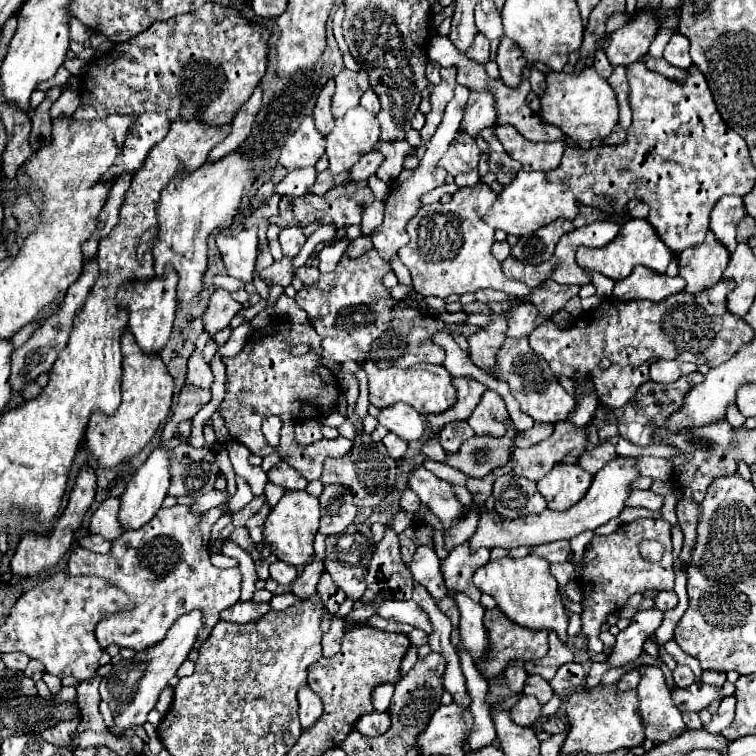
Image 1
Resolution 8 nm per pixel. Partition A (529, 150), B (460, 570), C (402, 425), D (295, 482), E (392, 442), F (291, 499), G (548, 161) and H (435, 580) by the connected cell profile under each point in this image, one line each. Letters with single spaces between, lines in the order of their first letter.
A G
B
C
D
E
F
H

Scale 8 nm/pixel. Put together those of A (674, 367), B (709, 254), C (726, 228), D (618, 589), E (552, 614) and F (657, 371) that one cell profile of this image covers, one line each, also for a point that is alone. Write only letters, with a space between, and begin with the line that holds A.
A F
B
C
D
E

